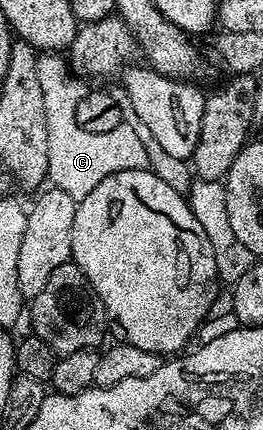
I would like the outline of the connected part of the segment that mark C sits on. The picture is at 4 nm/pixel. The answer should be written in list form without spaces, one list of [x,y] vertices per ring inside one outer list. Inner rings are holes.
[[[39,54],[38,65],[40,84],[44,93],[45,112],[48,119],[47,173],[52,177],[53,186],[64,189],[64,193],[69,195],[81,197],[92,193],[92,189],[96,189],[96,185],[100,185],[100,181],[104,181],[104,177],[108,177],[112,173],[120,173],[124,169],[143,169],[149,164],[146,163],[150,159],[149,153],[146,152],[147,140],[141,134],[138,136],[129,127],[129,122],[123,121],[120,125],[116,125],[116,129],[112,129],[112,133],[87,133],[85,129],[80,129],[80,125],[76,125],[76,105],[84,94],[84,87],[77,83],[77,81],[79,82],[77,78],[74,78],[75,80],[70,79],[72,68],[65,54]]]

